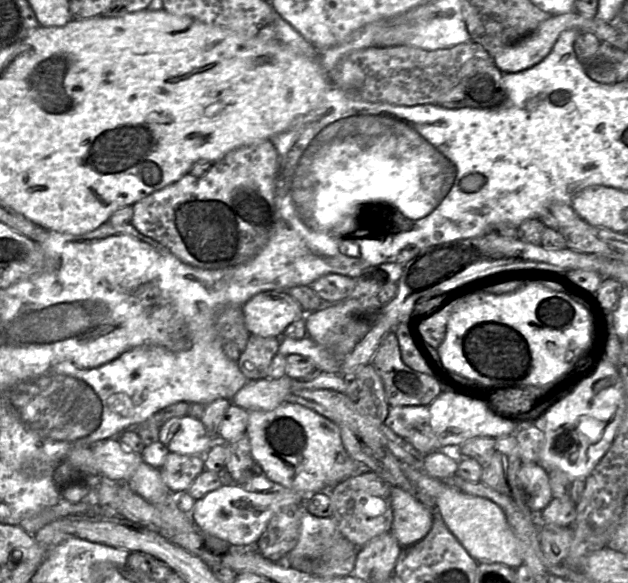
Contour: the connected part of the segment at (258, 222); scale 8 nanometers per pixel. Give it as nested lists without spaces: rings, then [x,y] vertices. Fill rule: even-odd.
[[[259,140],[227,153],[221,160],[212,164],[206,174],[196,177],[191,173],[185,174],[181,179],[172,183],[133,205],[131,224],[144,236],[149,237],[165,246],[180,261],[193,267],[202,269],[222,269],[245,263],[255,257],[268,242],[275,221],[275,195],[276,182],[279,175],[279,156],[272,140]]]

